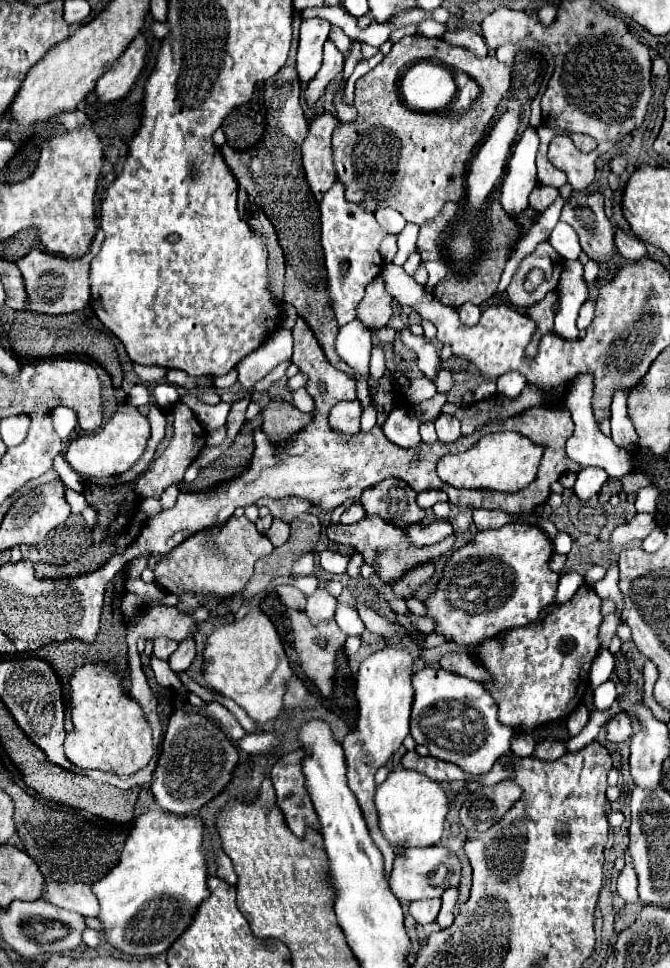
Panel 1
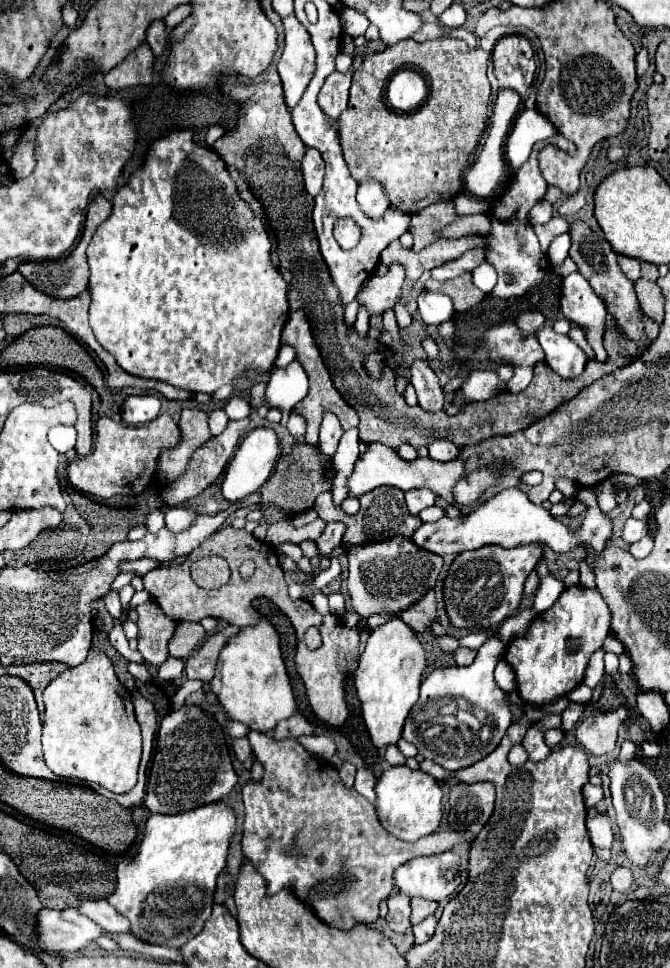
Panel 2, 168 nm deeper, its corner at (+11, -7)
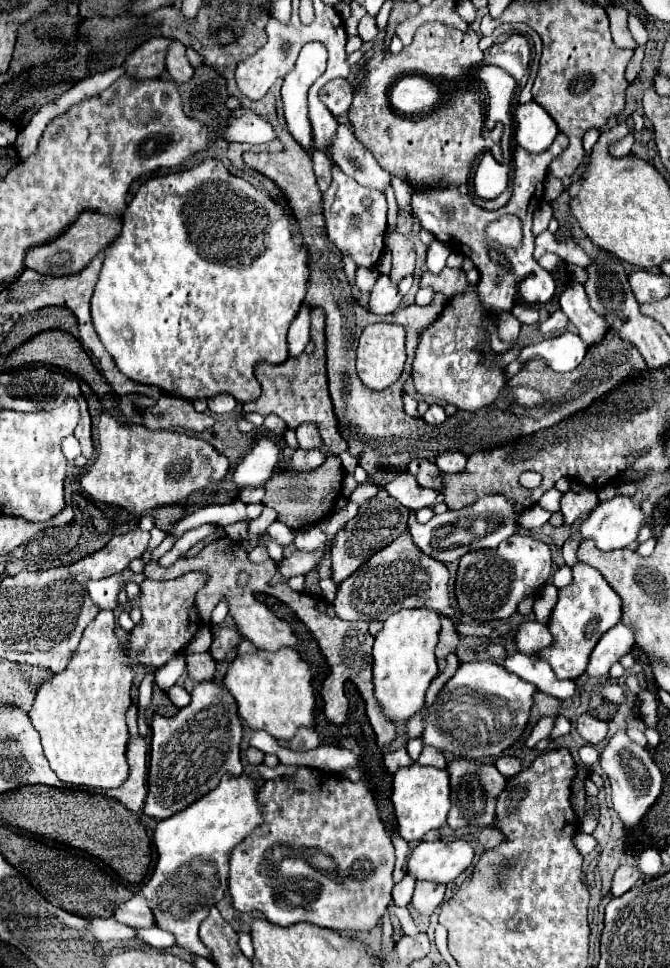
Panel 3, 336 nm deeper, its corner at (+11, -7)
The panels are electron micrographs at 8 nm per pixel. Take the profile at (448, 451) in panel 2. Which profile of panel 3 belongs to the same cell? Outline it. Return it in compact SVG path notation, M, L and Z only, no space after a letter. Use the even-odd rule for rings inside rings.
M443 452L437 456L437 466L441 472L453 472L453 474L463 472L465 462L467 462L467 456L457 452Z

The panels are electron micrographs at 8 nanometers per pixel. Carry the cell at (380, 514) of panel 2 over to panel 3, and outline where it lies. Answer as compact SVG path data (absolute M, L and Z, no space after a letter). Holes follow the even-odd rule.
M385 488L379 490L379 494L365 504L359 506L359 512L353 520L349 520L339 532L335 546L331 550L331 562L333 562L333 580L335 584L343 582L349 578L365 560L369 560L377 550L389 546L397 536L407 532L407 520L409 520L409 510L395 500L393 496L387 494Z

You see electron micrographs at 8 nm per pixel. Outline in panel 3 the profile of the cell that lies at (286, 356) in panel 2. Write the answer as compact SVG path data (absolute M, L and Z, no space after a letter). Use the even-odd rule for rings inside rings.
M301 306L291 328L289 328L289 356L297 358L303 354L305 346L309 344L309 308Z

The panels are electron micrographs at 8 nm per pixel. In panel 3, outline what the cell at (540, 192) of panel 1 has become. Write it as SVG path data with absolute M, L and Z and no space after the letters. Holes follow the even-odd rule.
M543 202L533 214L533 234L539 236L543 230L547 230L551 218L553 218L553 208L551 208L551 204Z

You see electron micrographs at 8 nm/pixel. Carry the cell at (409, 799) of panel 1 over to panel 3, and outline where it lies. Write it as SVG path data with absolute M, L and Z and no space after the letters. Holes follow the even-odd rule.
M417 762L409 768L399 768L393 776L391 794L397 830L407 842L421 840L429 830L441 828L447 822L449 812L449 774L447 770L437 770L433 766L419 766Z

